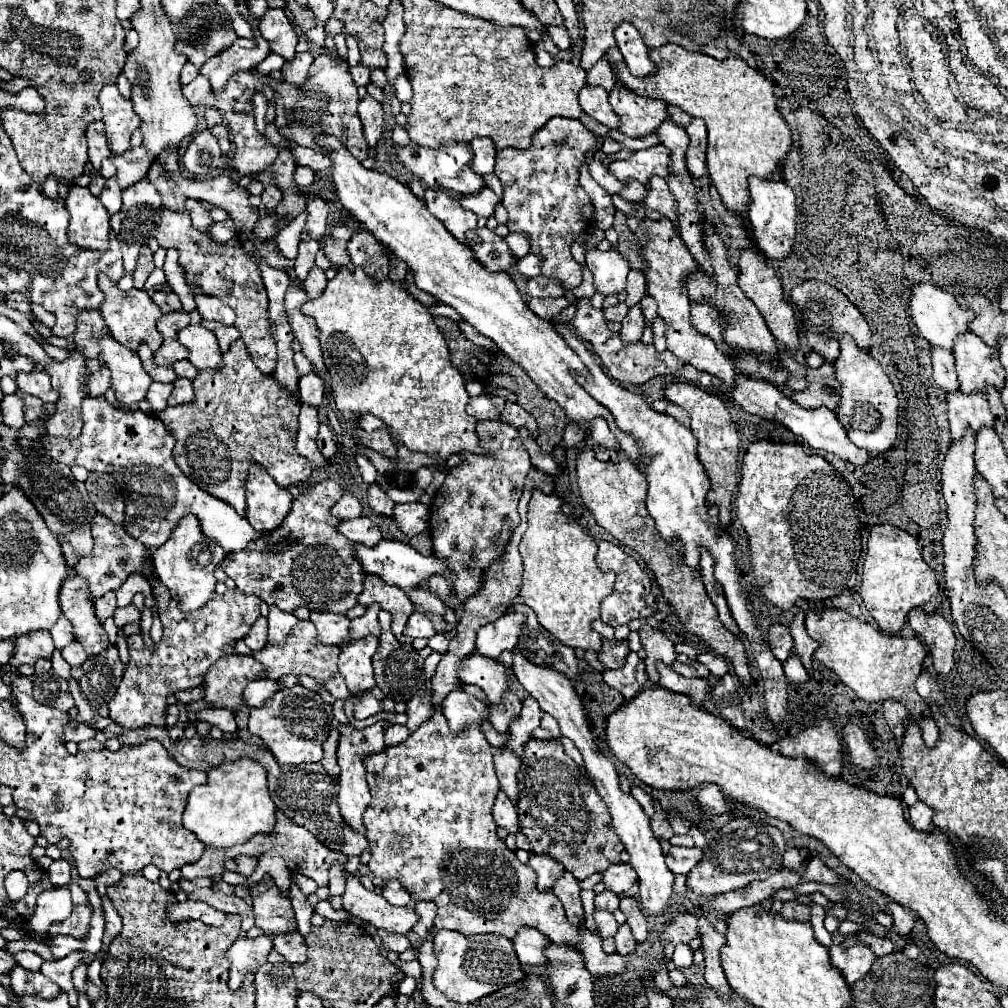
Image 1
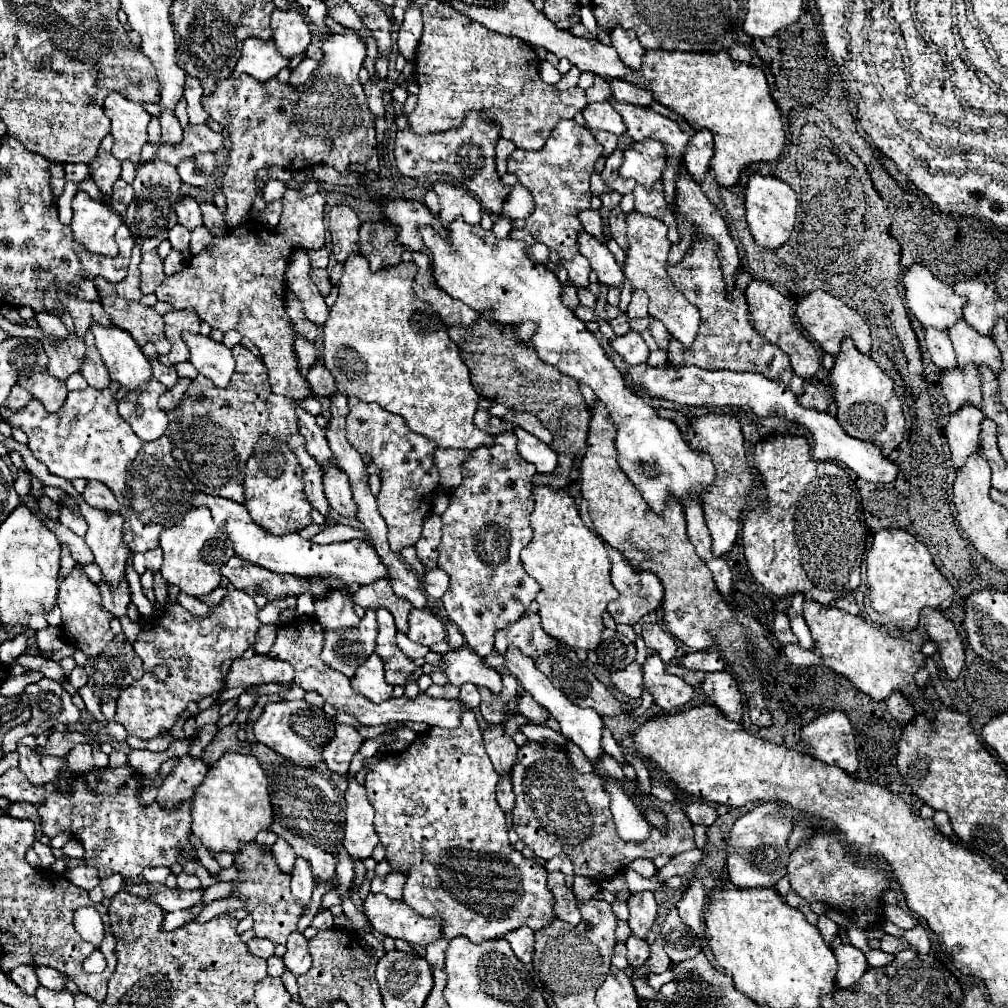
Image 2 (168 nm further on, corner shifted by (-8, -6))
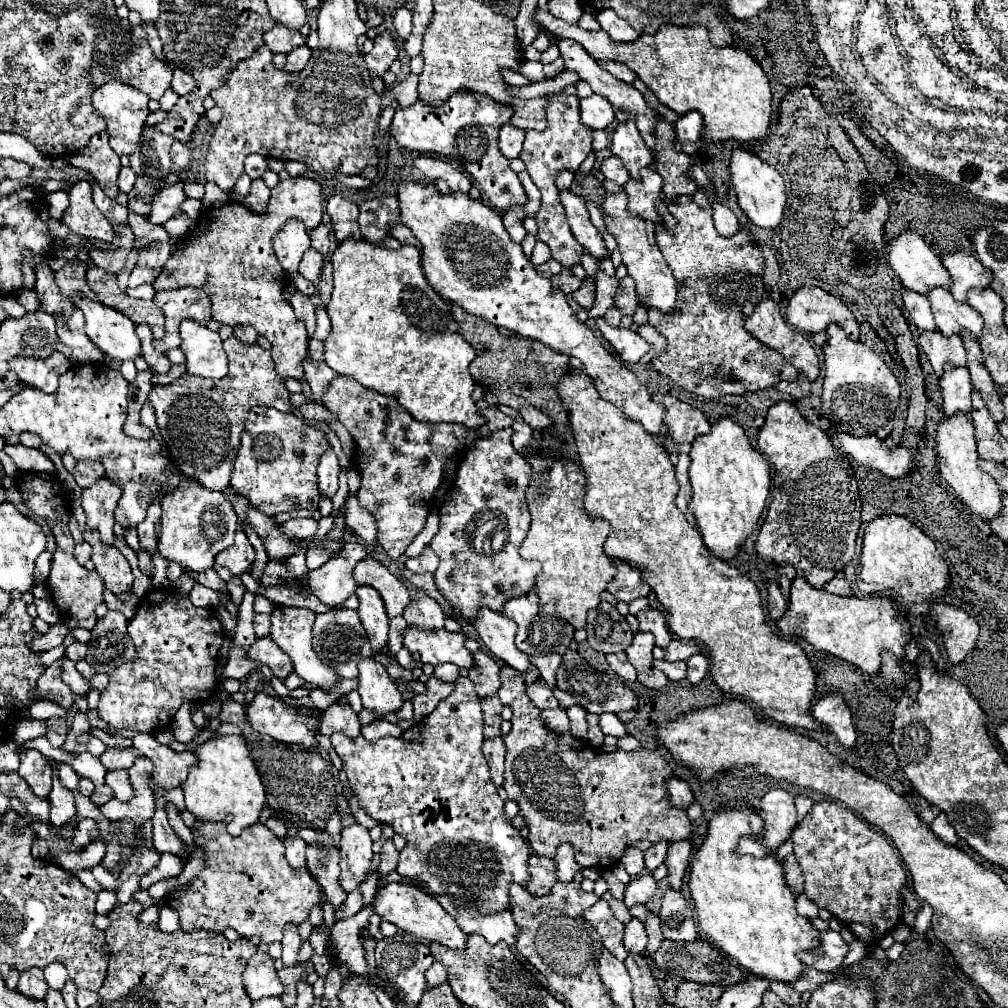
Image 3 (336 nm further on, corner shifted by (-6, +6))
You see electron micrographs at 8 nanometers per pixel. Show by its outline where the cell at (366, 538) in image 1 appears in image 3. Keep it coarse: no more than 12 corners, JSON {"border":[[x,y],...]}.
{"border":[[294,518],[280,528],[290,538],[306,540],[318,530],[314,518]]}

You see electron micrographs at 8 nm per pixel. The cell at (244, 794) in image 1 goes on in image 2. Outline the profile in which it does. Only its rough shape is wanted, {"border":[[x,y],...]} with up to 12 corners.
{"border":[[224,752],[192,796],[192,834],[236,852],[272,824],[252,754]]}

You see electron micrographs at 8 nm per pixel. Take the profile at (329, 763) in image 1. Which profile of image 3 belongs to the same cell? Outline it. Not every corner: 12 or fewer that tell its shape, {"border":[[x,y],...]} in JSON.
{"border":[[348,706],[326,708],[320,734],[360,736],[360,722]]}

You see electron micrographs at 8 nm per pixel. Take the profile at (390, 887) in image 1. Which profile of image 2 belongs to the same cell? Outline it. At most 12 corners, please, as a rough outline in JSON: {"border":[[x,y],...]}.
{"border":[[406,872],[374,876],[370,894],[382,892],[392,900],[402,898]]}

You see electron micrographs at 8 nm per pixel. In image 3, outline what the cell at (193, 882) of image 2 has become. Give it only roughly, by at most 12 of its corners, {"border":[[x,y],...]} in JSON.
{"border":[[162,854],[160,864],[142,876],[140,888],[176,878],[184,870],[178,856]]}

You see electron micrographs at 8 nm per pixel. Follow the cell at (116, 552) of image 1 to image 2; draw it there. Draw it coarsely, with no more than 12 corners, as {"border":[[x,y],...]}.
{"border":[[72,488],[88,522],[86,544],[104,582],[124,578],[130,548],[122,540],[122,516],[92,508]]}

